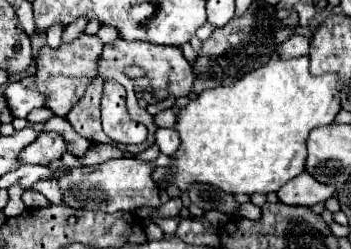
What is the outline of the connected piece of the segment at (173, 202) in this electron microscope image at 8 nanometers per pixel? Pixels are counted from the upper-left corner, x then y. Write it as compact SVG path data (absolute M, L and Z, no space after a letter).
M178 197L176 199L170 199L168 203L164 203L164 205L158 207L158 211L160 211L162 217L174 217L174 215L180 213L180 209L182 209L182 201Z

